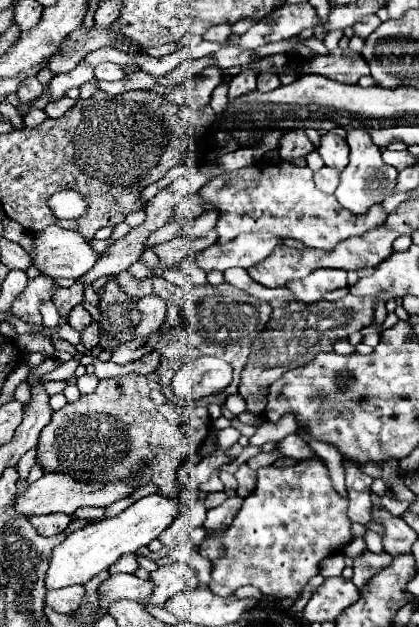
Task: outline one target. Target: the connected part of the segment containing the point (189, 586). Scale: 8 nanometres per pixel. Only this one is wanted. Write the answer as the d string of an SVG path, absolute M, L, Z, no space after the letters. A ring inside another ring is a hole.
M181 562L155 570L151 574L151 580L153 580L155 588L143 604L151 604L151 606L159 606L159 608L165 606L165 602L171 596L175 596L183 590L193 590L199 586L199 580L197 580L193 568L187 564L181 564Z

